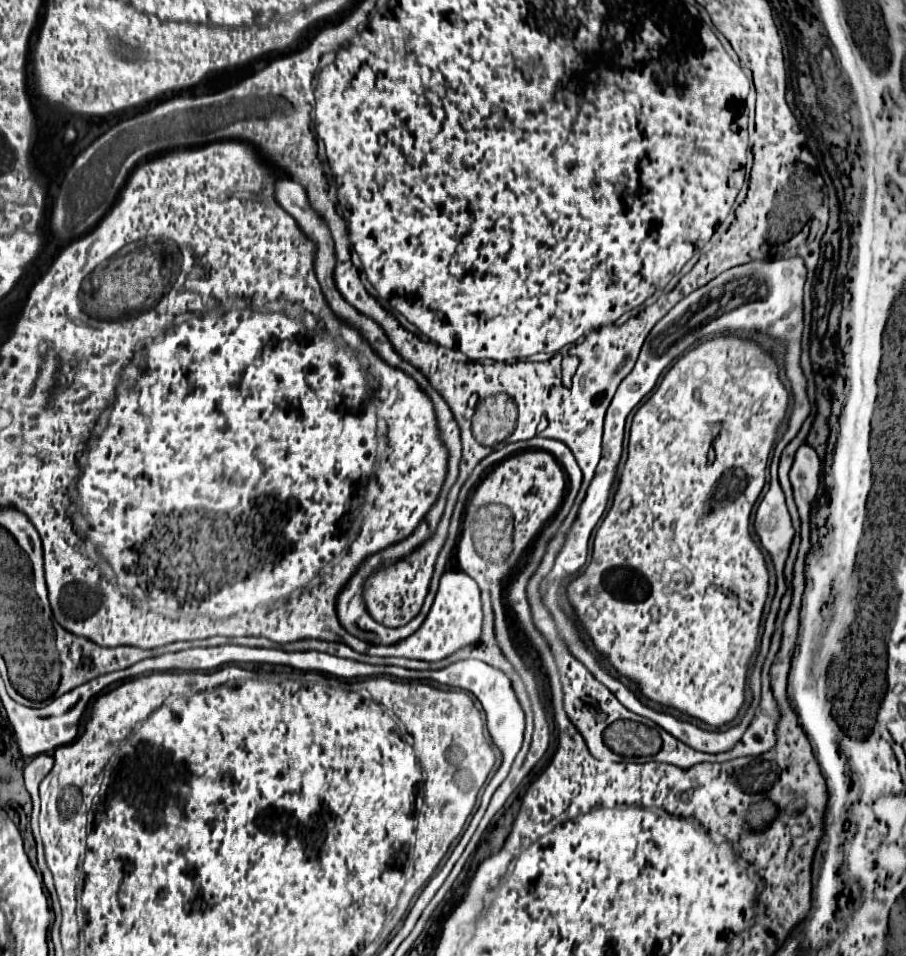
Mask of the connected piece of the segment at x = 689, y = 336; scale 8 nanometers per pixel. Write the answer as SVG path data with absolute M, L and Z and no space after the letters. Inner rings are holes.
M792 256L792 258L782 258L782 260L756 260L756 262L748 262L748 264L740 264L740 266L734 266L726 272L722 272L720 276L716 276L714 280L710 280L706 286L694 290L692 294L688 294L684 300L680 300L648 334L644 346L642 346L642 352L640 352L640 358L634 366L634 370L622 380L622 384L618 386L616 390L616 396L606 412L606 422L604 422L604 440L602 440L602 458L600 458L600 464L596 468L596 474L590 482L590 488L588 488L588 494L578 510L578 516L572 524L572 528L568 530L566 534L566 540L564 540L564 546L560 548L556 560L554 560L554 568L550 570L550 574L540 582L540 596L542 596L542 602L544 606L550 610L552 618L554 618L554 624L556 624L556 630L560 634L560 638L564 640L564 644L568 646L568 652L580 660L588 670L590 674L600 682L604 684L628 710L632 710L634 714L638 716L644 716L652 722L656 722L660 728L664 728L668 734L672 734L674 738L682 740L684 744L688 744L690 748L698 750L698 752L708 752L708 754L720 754L720 752L728 752L732 750L740 738L744 736L744 732L748 730L750 722L754 716L755 710L758 707L761 700L761 671L765 659L768 655L770 648L771 637L774 632L774 622L777 618L777 614L780 607L780 601L784 592L786 592L786 582L784 582L784 564L786 564L786 558L788 558L788 552L790 552L790 544L792 544L792 538L794 538L794 526L792 526L792 518L788 514L788 508L786 508L786 502L784 502L784 492L780 488L780 482L778 478L778 466L780 458L785 447L795 438L804 420L808 418L808 414L811 411L811 404L807 396L807 381L804 377L803 371L800 367L800 356L801 356L801 340L804 329L804 310L803 310L803 295L804 295L804 284L806 282L807 270L804 266L804 260L800 256ZM726 332L747 332L749 334L764 333L777 342L787 342L785 347L785 358L784 366L787 366L786 376L791 383L791 393L793 394L794 404L788 420L788 428L782 437L778 440L773 450L773 456L769 466L770 471L770 490L766 492L762 504L758 506L758 512L756 512L756 534L760 536L760 542L762 546L770 552L772 556L772 562L774 562L774 568L776 572L776 592L771 603L770 611L765 621L765 630L760 640L760 651L756 656L756 660L753 666L750 668L748 685L753 694L753 700L747 709L744 720L734 726L734 728L728 728L728 730L714 730L714 732L708 732L708 730L702 730L694 724L688 724L688 722L682 722L670 714L662 714L662 712L656 712L648 706L644 706L634 692L630 692L620 680L612 678L610 674L606 674L596 658L586 650L586 646L582 644L578 632L576 632L576 626L566 618L566 614L560 610L558 606L558 600L556 600L556 592L558 592L558 586L562 582L564 576L568 574L574 574L576 570L580 570L586 562L586 556L588 556L588 540L590 540L590 534L594 530L594 526L598 524L598 520L602 518L604 514L604 508L606 508L606 500L608 500L608 492L610 492L610 486L614 482L614 474L616 474L616 466L618 466L618 460L620 460L620 454L622 454L622 438L624 438L624 422L626 422L626 416L632 412L632 408L656 386L656 380L658 376L664 372L664 368L676 360L686 348L690 348L696 340L700 340L702 336L706 334L726 334Z

